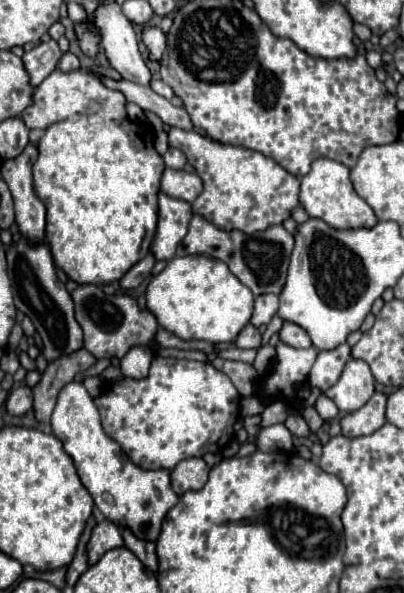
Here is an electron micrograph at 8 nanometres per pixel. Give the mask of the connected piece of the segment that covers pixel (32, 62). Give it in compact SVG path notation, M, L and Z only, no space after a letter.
M53 39L39 43L35 49L27 51L21 57L23 59L23 67L25 67L27 75L29 75L29 85L33 89L55 69L59 57L61 57L59 45Z

